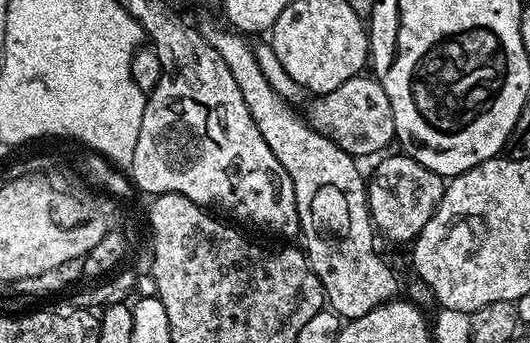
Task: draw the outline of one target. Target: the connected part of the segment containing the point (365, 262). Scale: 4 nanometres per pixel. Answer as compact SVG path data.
M208 20L204 25L199 25L198 31L219 54L222 62L230 66L230 74L234 74L234 82L238 82L254 126L260 131L266 146L270 146L274 158L282 162L286 174L290 174L290 182L294 182L298 231L302 236L300 244L307 258L308 268L322 285L325 301L332 312L344 320L362 317L378 305L393 299L398 288L395 274L374 250L376 232L372 217L368 215L368 185L365 173L360 173L360 168L356 165L359 163L350 153L342 150L342 146L338 146L329 136L323 136L316 131L305 119L300 120L296 116L297 111L274 91L270 82L263 76L253 47L250 48L244 41L247 39L235 30L224 28L219 28L214 21Z

